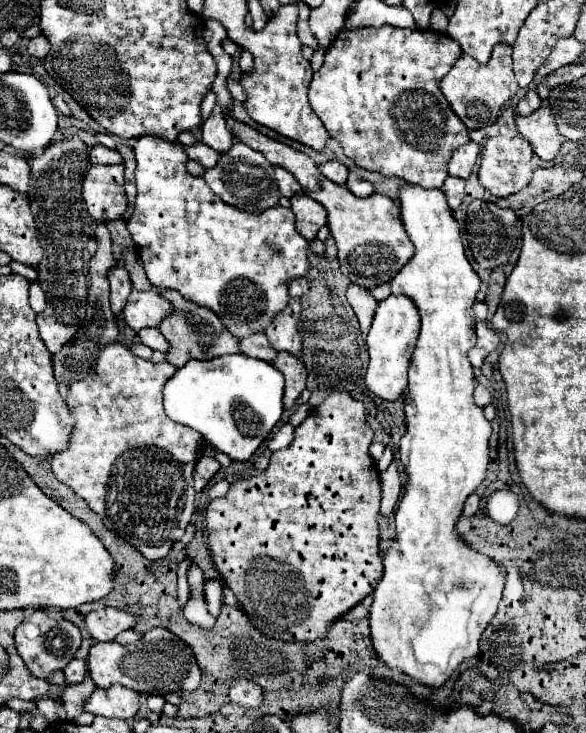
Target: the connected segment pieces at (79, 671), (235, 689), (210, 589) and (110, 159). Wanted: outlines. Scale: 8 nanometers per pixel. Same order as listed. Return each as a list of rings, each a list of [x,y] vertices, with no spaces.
[[[71,661],[71,663],[63,669],[65,679],[67,679],[69,685],[83,681],[83,675],[85,675],[85,673],[83,673],[83,665],[85,665],[85,661]]]
[[[237,679],[229,689],[229,699],[231,703],[243,705],[247,709],[259,709],[263,703],[263,691],[253,681]]]
[[[207,579],[205,581],[205,601],[207,601],[209,613],[213,617],[217,617],[219,607],[223,603],[223,593],[221,593],[221,581],[219,579]]]
[[[95,145],[91,149],[91,163],[93,165],[115,165],[115,163],[121,163],[121,153],[117,149],[109,149],[105,145]]]

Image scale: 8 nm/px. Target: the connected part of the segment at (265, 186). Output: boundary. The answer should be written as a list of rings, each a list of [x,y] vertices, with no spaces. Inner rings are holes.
[[[233,143],[229,151],[221,153],[217,165],[213,169],[207,169],[203,179],[211,187],[211,191],[217,193],[217,197],[245,211],[263,211],[269,205],[279,203],[279,189],[273,179],[273,165],[259,151],[243,143]]]

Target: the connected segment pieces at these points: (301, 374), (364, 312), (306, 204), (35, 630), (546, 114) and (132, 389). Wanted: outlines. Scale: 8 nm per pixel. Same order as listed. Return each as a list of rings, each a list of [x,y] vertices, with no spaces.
[[[279,351],[273,365],[285,375],[285,395],[283,395],[283,405],[293,407],[299,393],[305,389],[305,379],[307,379],[307,369],[299,357],[293,357],[291,353]]]
[[[353,283],[347,287],[347,293],[345,295],[347,295],[347,301],[349,301],[349,305],[353,307],[353,311],[357,315],[357,321],[359,321],[361,333],[363,333],[363,341],[366,343],[367,333],[369,333],[374,319],[375,309],[377,309],[377,299],[369,291],[359,289]]]
[[[303,193],[293,195],[289,201],[291,201],[291,211],[297,217],[297,221],[295,221],[297,231],[307,241],[315,239],[317,231],[327,223],[327,211],[325,211],[325,207],[321,207],[315,199],[311,199],[311,197],[303,195]]]
[[[41,609],[33,611],[23,619],[23,623],[15,629],[15,647],[29,667],[29,671],[37,677],[47,677],[49,673],[63,669],[75,655],[81,645],[81,631],[75,623],[67,619],[51,619]]]
[[[541,105],[527,117],[517,115],[515,125],[521,137],[529,141],[535,155],[539,155],[543,161],[553,161],[557,157],[559,147],[565,139],[557,133],[555,119],[547,105]]]
[[[125,345],[105,347],[97,359],[95,373],[69,387],[67,405],[75,417],[75,427],[65,451],[55,453],[51,469],[55,477],[69,485],[101,517],[103,525],[121,539],[137,547],[147,559],[157,561],[181,539],[193,515],[193,467],[201,435],[185,425],[177,425],[163,411],[163,385],[175,373],[167,361],[153,363],[135,357]]]

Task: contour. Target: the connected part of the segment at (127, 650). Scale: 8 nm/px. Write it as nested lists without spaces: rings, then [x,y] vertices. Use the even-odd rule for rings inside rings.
[[[163,627],[149,629],[139,641],[129,645],[95,643],[89,651],[89,673],[97,687],[107,689],[113,683],[129,687],[137,693],[147,695],[167,695],[175,691],[193,691],[201,683],[201,669],[193,651],[177,635],[169,633]]]

